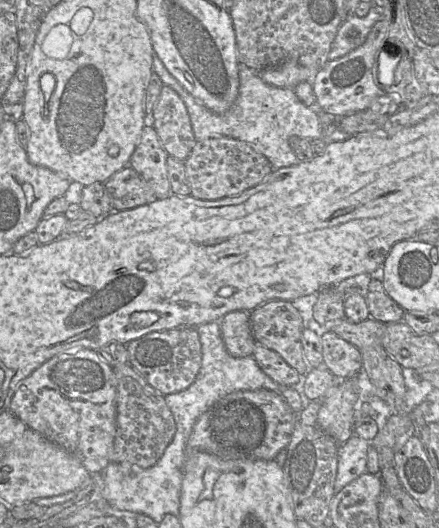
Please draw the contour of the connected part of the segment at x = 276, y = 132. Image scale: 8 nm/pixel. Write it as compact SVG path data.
M156 54L153 56L154 73L164 85L178 93L187 108L196 141L211 137L230 137L248 143L263 154L273 169L298 164L290 146L291 137L322 139L325 141L342 141L350 136L337 126L337 116L328 114L318 107L308 107L302 103L291 88L279 88L266 84L258 71L245 64L239 66L239 93L236 101L224 113L215 113L197 101L168 72Z

